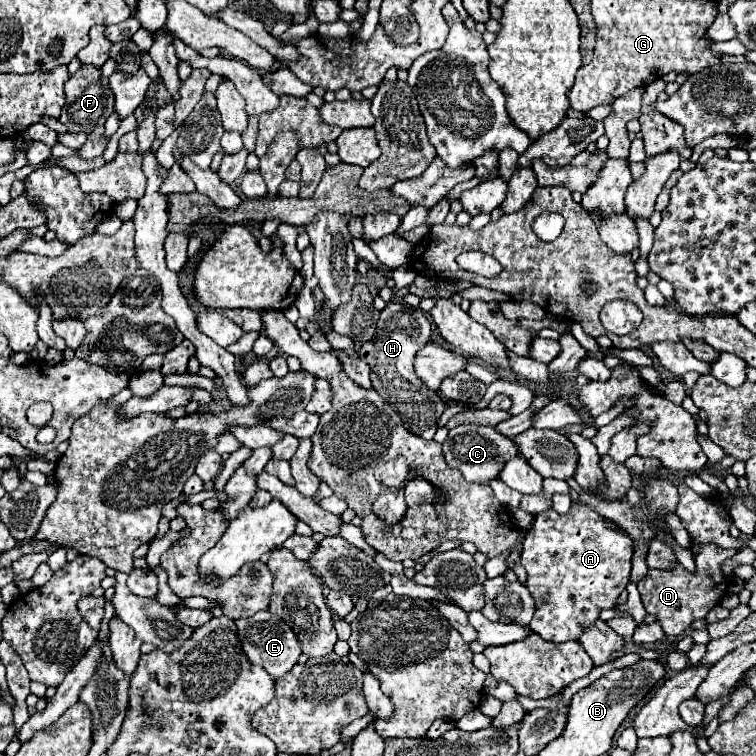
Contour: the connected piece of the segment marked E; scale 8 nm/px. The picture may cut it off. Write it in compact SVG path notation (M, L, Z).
M265 610L265 612L253 614L251 618L235 620L235 626L237 626L237 634L241 634L241 646L249 658L249 662L263 666L275 680L283 678L297 664L297 658L301 656L299 642L293 634L293 630L285 622L281 622L281 618L277 618Z

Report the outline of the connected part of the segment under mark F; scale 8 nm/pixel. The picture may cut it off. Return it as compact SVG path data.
M93 66L79 68L65 84L65 96L67 102L61 110L59 122L67 128L67 132L93 132L97 126L103 126L105 120L113 114L113 92L109 90L107 78L101 78L101 72Z

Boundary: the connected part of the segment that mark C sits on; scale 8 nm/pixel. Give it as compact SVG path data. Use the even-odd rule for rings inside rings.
M461 424L449 430L447 440L443 442L443 456L445 456L445 462L451 468L459 470L467 482L487 484L493 478L499 478L501 466L505 466L505 462L517 456L517 446L511 438L495 432L495 428L487 428L479 424Z

